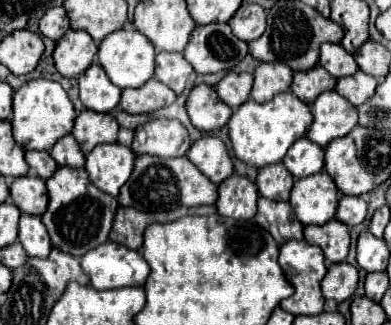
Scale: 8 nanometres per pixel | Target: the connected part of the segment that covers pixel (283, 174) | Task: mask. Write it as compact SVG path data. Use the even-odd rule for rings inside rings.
M284 164L264 166L258 170L258 178L256 178L258 192L270 200L288 200L292 182L294 182L294 178L284 168Z

